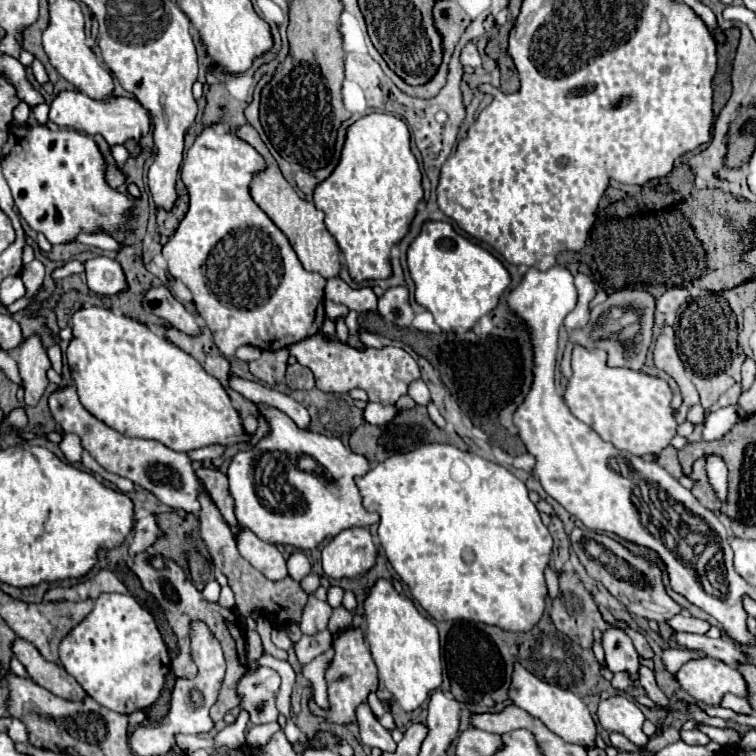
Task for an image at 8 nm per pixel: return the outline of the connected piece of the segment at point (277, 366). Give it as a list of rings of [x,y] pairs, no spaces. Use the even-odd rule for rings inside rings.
[[[276,350],[276,352],[262,352],[262,356],[254,362],[250,362],[250,372],[270,386],[276,386],[284,382],[286,366],[288,366],[288,350]]]

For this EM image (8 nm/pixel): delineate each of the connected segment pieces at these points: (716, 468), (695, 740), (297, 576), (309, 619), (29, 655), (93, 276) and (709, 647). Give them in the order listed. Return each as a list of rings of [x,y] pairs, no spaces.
[[[706,456],[706,472],[708,472],[708,478],[710,478],[710,484],[714,486],[714,492],[716,496],[724,502],[726,500],[726,494],[728,494],[728,482],[726,482],[726,476],[728,476],[728,468],[724,464],[724,460],[720,456]]]
[[[680,730],[680,738],[686,744],[708,744],[710,738],[700,730]]]
[[[302,552],[290,554],[290,558],[286,562],[288,562],[288,574],[290,574],[292,580],[300,582],[304,576],[310,574],[310,562]]]
[[[316,596],[308,598],[308,604],[302,612],[302,620],[300,620],[300,630],[302,634],[318,634],[322,630],[328,628],[328,620],[332,616],[332,608],[328,602],[318,600]]]
[[[22,638],[14,642],[14,656],[24,664],[28,676],[42,688],[64,700],[84,700],[84,688],[60,666],[42,658],[38,648]]]
[[[98,256],[88,260],[84,266],[87,285],[93,293],[110,297],[127,290],[126,278],[118,260]]]
[[[676,632],[674,634],[674,640],[684,646],[684,648],[690,648],[690,650],[698,650],[700,654],[706,654],[710,658],[716,658],[716,660],[722,660],[726,664],[732,664],[732,666],[740,666],[740,664],[746,664],[750,662],[750,656],[746,652],[742,652],[734,640],[728,640],[728,638],[718,638],[718,640],[712,640],[708,636],[700,636],[700,634],[688,634],[688,632]]]

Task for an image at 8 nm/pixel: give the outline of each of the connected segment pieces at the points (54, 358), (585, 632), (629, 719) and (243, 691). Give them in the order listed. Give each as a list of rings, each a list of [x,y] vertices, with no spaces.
[[[58,344],[50,346],[48,348],[48,356],[50,356],[50,362],[52,362],[52,368],[62,376],[62,350]]]
[[[562,572],[560,584],[562,596],[554,600],[550,618],[554,620],[556,628],[564,632],[570,640],[580,644],[582,648],[592,648],[592,630],[608,630],[610,624],[604,622],[592,594],[582,586],[580,578],[574,572]]]
[[[618,694],[602,700],[596,716],[608,732],[620,732],[636,746],[644,746],[648,742],[648,736],[642,732],[646,716],[630,698]]]
[[[260,666],[258,670],[248,670],[240,682],[238,682],[238,694],[242,696],[242,708],[250,712],[250,720],[254,724],[268,724],[268,722],[276,722],[278,718],[278,710],[276,710],[276,692],[280,688],[280,674],[272,668],[264,668]]]

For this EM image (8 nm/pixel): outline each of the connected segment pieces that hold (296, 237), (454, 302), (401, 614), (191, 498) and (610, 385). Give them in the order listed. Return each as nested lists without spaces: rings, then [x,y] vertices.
[[[240,126],[236,130],[236,134],[246,140],[248,144],[252,144],[266,160],[268,168],[264,172],[258,172],[256,178],[250,184],[250,194],[254,198],[254,202],[268,214],[268,218],[286,234],[286,238],[290,240],[292,248],[298,256],[298,260],[302,262],[302,266],[310,272],[317,272],[324,278],[329,279],[339,276],[340,274],[340,248],[334,240],[334,236],[326,230],[324,226],[324,214],[308,200],[300,198],[294,188],[286,182],[286,178],[282,176],[276,160],[272,158],[272,154],[268,152],[266,144],[262,142],[262,138],[258,136],[258,132],[252,126]]]
[[[426,222],[422,226],[422,232],[408,248],[408,268],[416,284],[416,302],[432,312],[434,322],[444,332],[466,334],[468,330],[472,330],[472,326],[482,316],[486,316],[498,306],[500,296],[510,286],[510,272],[504,268],[504,264],[498,258],[494,258],[488,250],[460,236],[448,222]]]
[[[378,580],[374,584],[374,588],[370,590],[370,596],[364,602],[364,616],[368,624],[366,642],[370,644],[372,660],[378,666],[380,682],[392,692],[392,696],[398,700],[398,704],[406,712],[414,712],[442,684],[443,661],[438,628],[433,620],[428,620],[418,612],[412,600],[408,600],[406,596],[400,596],[388,580]]]
[[[64,388],[54,392],[48,398],[50,410],[56,422],[64,428],[64,432],[74,432],[80,436],[82,446],[92,454],[92,458],[112,474],[132,480],[134,484],[152,492],[162,504],[182,510],[186,514],[200,514],[200,480],[192,468],[192,460],[188,454],[174,452],[156,440],[142,440],[142,438],[126,438],[94,418],[78,400],[74,388]]]
[[[580,346],[572,352],[572,370],[574,374],[566,386],[564,400],[572,414],[588,424],[602,440],[634,456],[658,456],[676,436],[678,424],[670,408],[672,392],[662,378],[652,378],[628,368],[610,368],[606,366],[604,352],[592,354]]]

